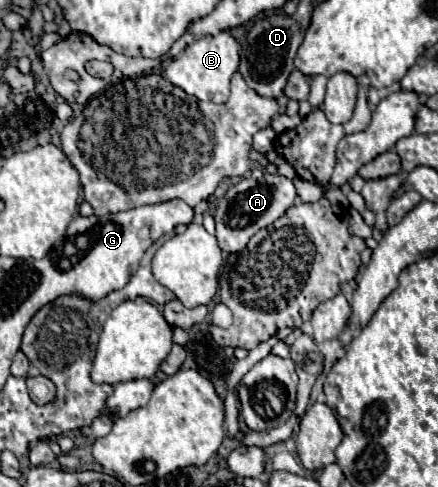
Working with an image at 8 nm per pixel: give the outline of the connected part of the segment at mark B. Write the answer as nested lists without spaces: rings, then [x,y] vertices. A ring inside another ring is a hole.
[[[223,30],[215,36],[203,36],[189,44],[181,52],[181,56],[173,58],[165,66],[163,78],[199,100],[223,104],[229,98],[229,80],[237,72],[237,68],[239,68],[239,44],[227,30]]]

